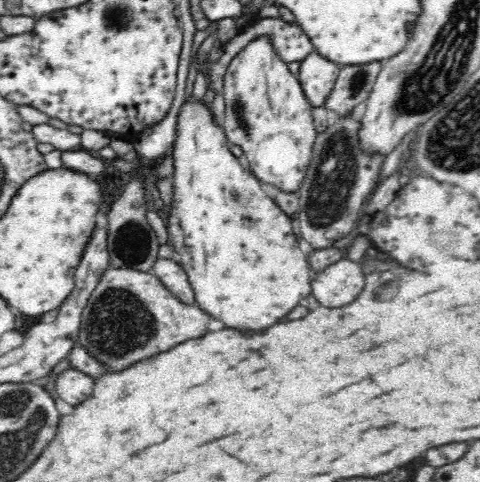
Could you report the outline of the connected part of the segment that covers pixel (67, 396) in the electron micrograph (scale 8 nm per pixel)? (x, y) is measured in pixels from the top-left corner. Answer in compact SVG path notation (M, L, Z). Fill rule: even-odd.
M70 368L59 375L54 394L75 407L92 396L94 385L93 377Z

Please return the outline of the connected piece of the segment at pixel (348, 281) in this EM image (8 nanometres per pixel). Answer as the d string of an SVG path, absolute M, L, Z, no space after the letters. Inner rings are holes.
M348 257L327 266L312 279L312 294L326 308L340 308L358 298L364 288L361 261Z

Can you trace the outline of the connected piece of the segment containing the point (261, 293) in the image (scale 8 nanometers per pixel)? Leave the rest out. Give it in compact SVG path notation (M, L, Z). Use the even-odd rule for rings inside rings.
M192 94L182 102L179 109L178 121L176 122L176 134L174 144L170 156L173 158L174 172L171 178L174 192L171 202L171 209L168 214L167 232L169 234L168 244L173 248L175 256L186 270L189 283L193 288L196 304L207 312L216 320L222 320L226 326L230 328L238 328L238 330L266 330L270 328L276 320L280 320L282 316L288 314L288 310L292 310L294 306L298 306L298 302L306 296L310 296L310 269L308 262L306 262L306 254L300 250L298 246L298 238L296 238L295 230L293 229L292 216L286 216L280 206L268 198L262 192L262 184L257 176L250 168L244 168L238 161L238 153L230 149L227 136L224 132L224 127L215 122L213 118L213 111L211 110L211 103L206 103L204 99L195 98Z

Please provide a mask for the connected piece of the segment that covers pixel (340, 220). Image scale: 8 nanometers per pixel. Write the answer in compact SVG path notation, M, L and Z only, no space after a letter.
M352 116L333 118L330 126L324 132L318 133L313 146L312 160L306 173L306 180L296 192L300 197L300 210L294 214L294 217L297 219L298 225L300 225L299 236L304 238L312 246L313 250L334 247L336 241L350 234L352 228L357 226L364 213L362 206L364 206L366 198L377 188L378 174L380 174L384 158L382 158L382 155L372 155L370 157L360 149L360 145L358 145L358 126L360 126L360 121L352 120Z

